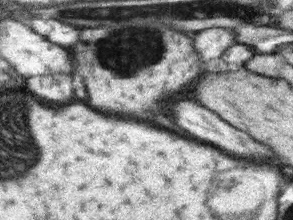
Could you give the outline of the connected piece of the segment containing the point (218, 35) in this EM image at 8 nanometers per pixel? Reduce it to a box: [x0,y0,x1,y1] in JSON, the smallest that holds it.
[195,27,236,62]

